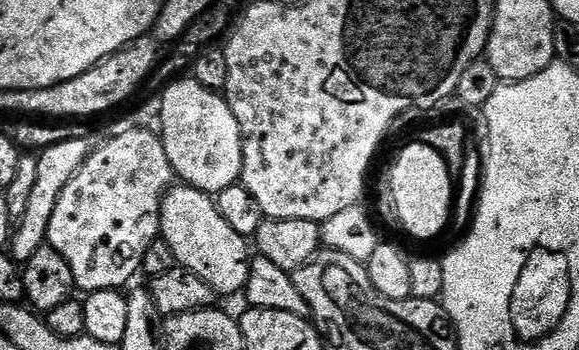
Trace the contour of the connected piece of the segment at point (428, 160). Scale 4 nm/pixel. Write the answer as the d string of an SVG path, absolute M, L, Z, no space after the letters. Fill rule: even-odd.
M419 140L407 143L389 170L389 194L402 228L413 238L439 237L453 210L453 186L455 179L447 172L447 164L435 148Z

